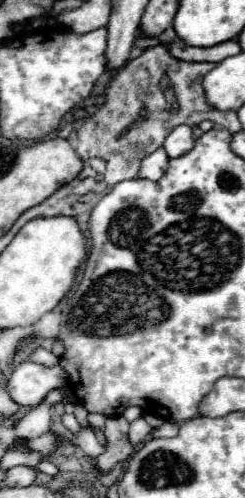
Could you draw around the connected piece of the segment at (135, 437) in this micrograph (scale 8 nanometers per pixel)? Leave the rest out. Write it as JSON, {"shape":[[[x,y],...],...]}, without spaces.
{"shape":[[[139,418],[139,420],[131,422],[131,430],[129,430],[129,440],[131,440],[131,444],[133,444],[133,446],[137,446],[137,444],[145,442],[151,430],[153,430],[153,428],[151,428],[143,418]]]}

